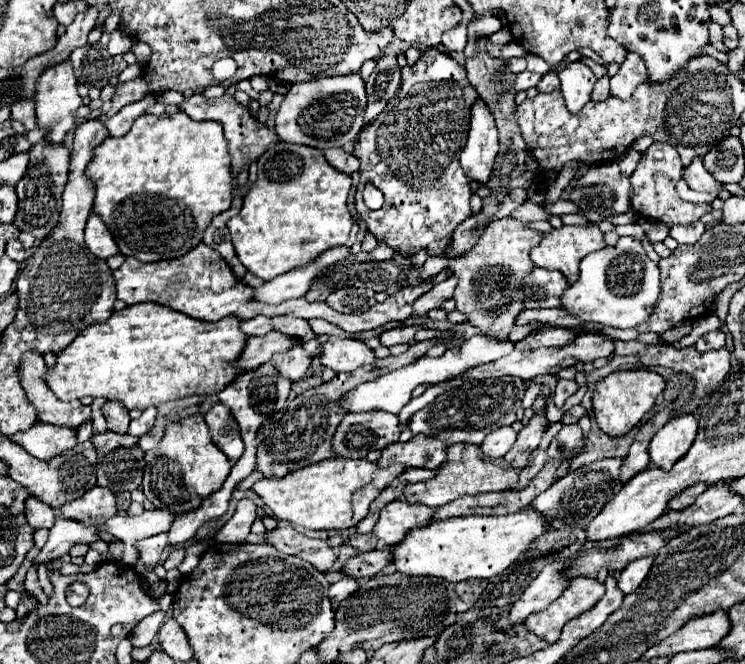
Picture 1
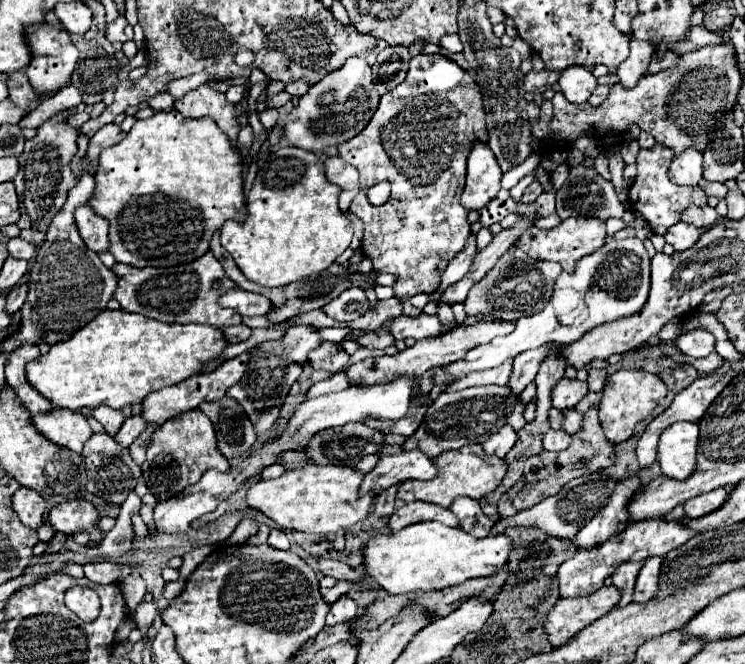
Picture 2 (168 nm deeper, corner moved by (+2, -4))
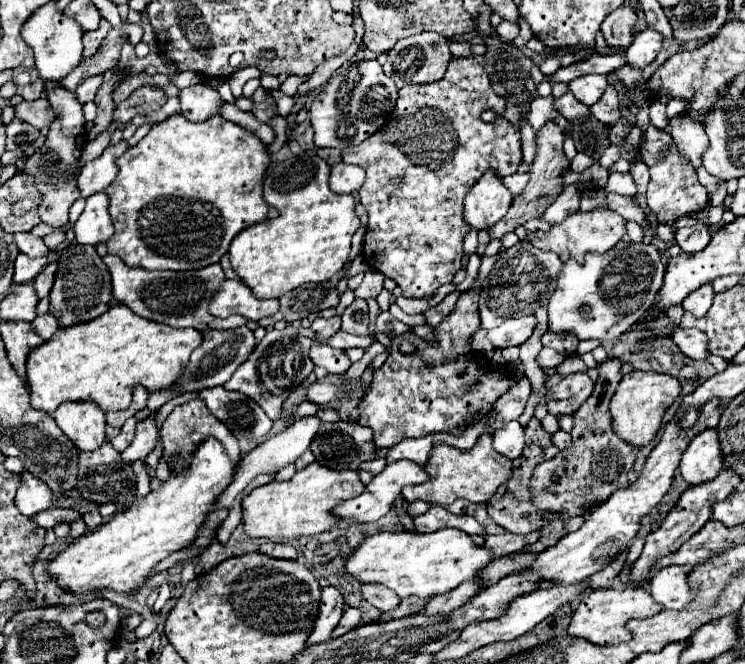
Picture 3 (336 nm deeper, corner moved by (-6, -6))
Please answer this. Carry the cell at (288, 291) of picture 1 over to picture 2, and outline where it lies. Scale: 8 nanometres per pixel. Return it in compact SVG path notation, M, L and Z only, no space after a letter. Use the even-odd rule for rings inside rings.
M241 288L229 290L227 294L221 296L221 306L225 308L233 308L243 316L261 316L261 314L269 314L273 304L267 296L263 294L255 294L255 292L245 292Z

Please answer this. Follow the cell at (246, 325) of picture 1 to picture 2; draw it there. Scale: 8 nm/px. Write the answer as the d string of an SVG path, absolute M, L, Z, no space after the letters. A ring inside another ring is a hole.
M237 324L237 326L225 328L223 334L225 334L225 338L227 338L231 344L235 344L235 342L247 340L247 338L253 334L253 328L249 328L249 326L245 326L245 324Z

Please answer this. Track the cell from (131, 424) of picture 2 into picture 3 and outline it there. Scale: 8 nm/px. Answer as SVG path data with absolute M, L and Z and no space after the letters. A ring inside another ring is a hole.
M129 418L129 420L123 424L121 432L119 432L117 436L109 438L109 444L113 444L117 452L123 452L123 450L129 446L129 442L133 440L133 436L135 436L135 424L137 424L137 420L135 420L135 418Z

